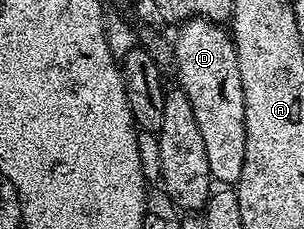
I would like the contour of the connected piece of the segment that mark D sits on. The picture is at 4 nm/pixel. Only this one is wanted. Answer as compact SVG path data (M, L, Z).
M195 18L187 20L177 29L178 40L173 41L174 63L178 68L177 87L192 102L192 111L196 113L196 123L200 125L200 135L204 138L204 150L208 154L208 170L219 185L237 185L244 170L244 146L246 145L246 119L244 118L244 86L240 78L240 62L236 54L233 35L226 32L221 23Z

